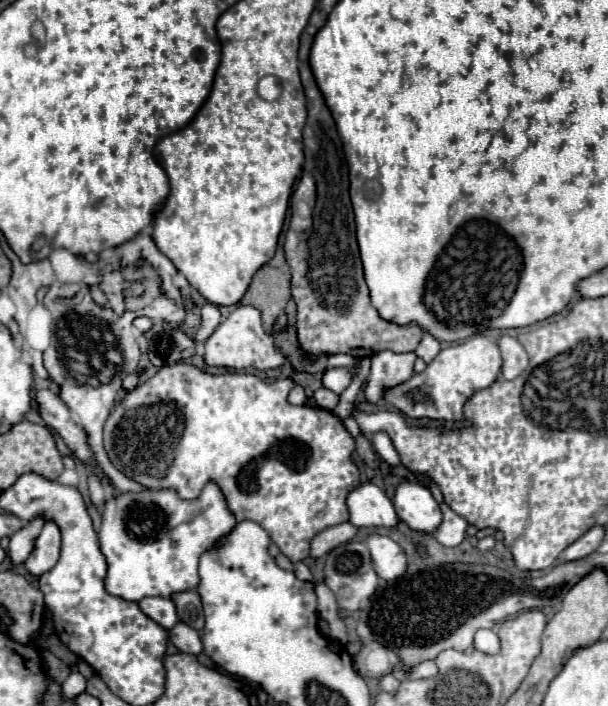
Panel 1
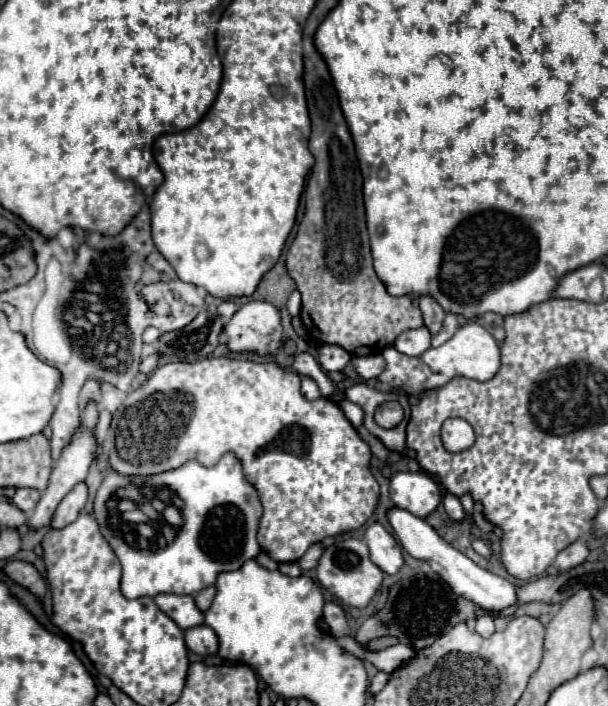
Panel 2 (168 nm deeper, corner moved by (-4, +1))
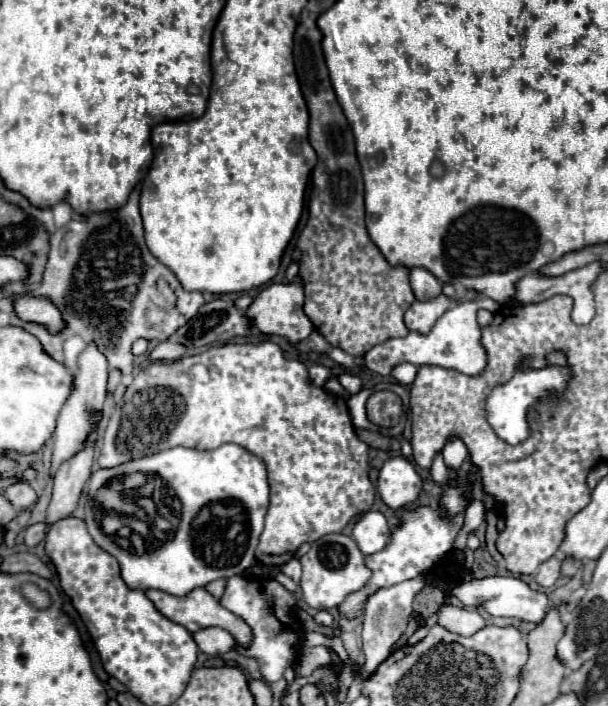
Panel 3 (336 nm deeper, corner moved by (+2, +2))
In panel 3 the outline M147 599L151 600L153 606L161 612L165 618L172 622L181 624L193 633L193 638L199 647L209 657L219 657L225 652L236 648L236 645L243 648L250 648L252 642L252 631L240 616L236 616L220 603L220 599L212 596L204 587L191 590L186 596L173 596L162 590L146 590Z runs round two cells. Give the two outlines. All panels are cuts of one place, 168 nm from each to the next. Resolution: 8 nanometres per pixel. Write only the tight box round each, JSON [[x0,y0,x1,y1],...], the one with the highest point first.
[[144,587,252,648],[193,628,236,657]]

